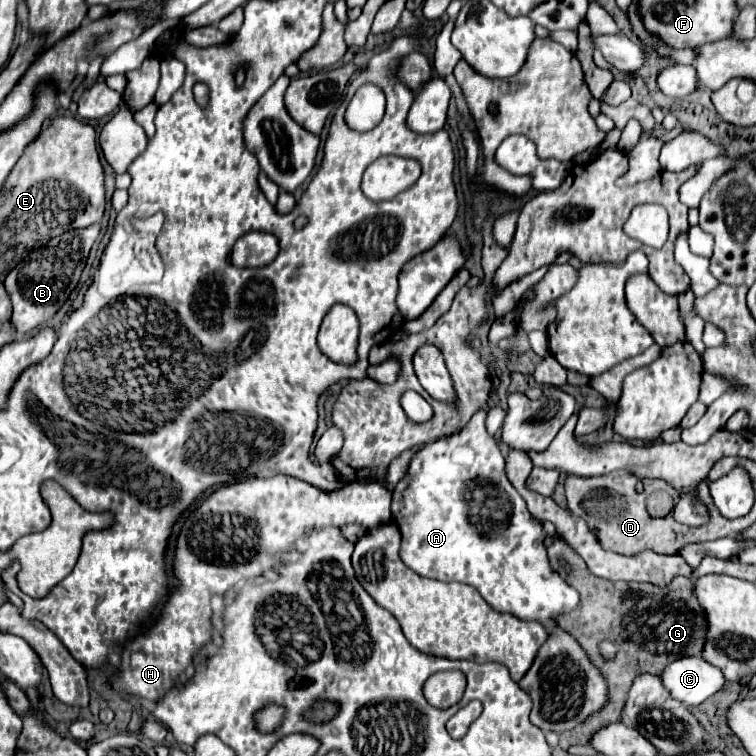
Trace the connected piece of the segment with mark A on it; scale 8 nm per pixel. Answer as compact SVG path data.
M477 412L473 414L473 418L467 422L465 428L461 428L457 434L449 436L449 438L441 438L435 440L427 446L423 446L409 462L405 476L399 480L399 484L393 488L393 504L391 504L391 514L393 514L393 522L397 524L399 532L401 532L401 550L399 556L403 560L403 564L407 568L411 568L413 572L417 572L419 576L425 578L435 578L435 580L443 580L443 582L465 582L473 588L479 590L479 594L487 600L489 606L493 606L499 612L509 612L521 620L539 620L545 626L551 622L555 624L555 616L563 614L563 612L571 612L577 604L579 604L579 592L575 588L571 588L557 572L551 570L549 560L547 560L547 552L543 546L543 538L545 532L541 528L541 522L533 518L533 514L527 510L525 500L519 496L519 492L511 486L511 482L507 480L505 474L505 458L497 448L497 442L491 434L487 434L485 430L485 412Z

